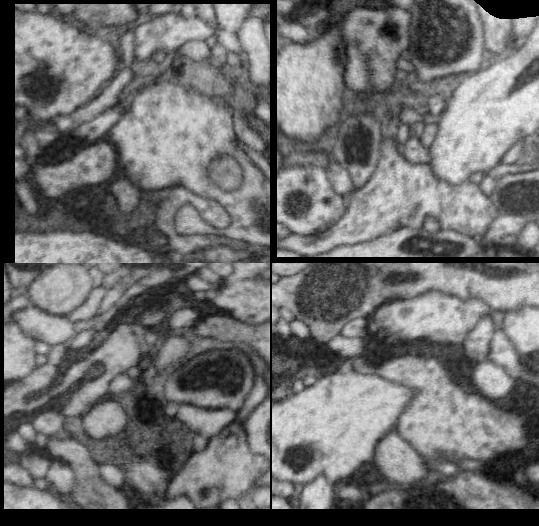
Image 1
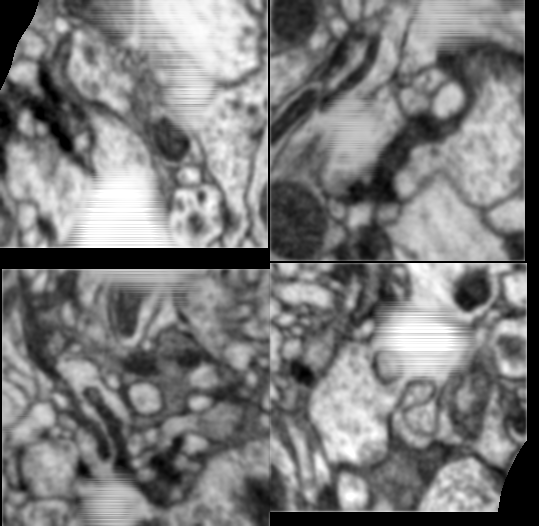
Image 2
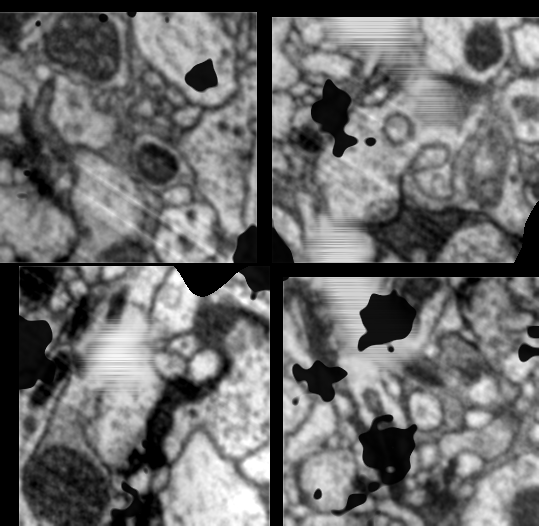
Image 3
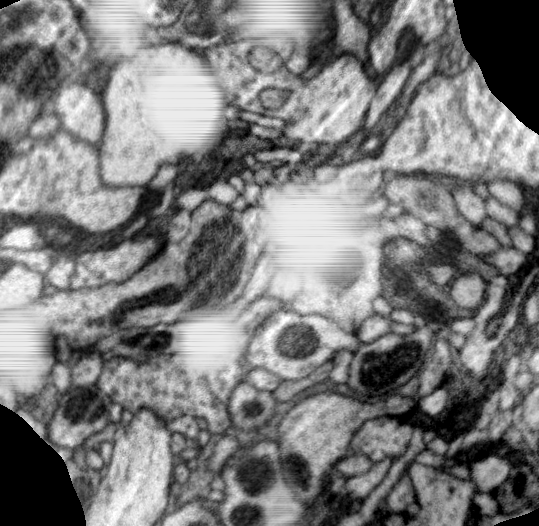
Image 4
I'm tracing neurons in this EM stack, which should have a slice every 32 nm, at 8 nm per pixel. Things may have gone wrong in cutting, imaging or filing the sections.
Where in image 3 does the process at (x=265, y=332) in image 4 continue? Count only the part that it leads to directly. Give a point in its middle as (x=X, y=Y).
(x=186, y=235)

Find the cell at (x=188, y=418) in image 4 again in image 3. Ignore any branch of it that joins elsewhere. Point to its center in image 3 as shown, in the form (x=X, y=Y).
(x=190, y=115)

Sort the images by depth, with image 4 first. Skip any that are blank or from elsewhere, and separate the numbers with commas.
4, 1, 2, 3

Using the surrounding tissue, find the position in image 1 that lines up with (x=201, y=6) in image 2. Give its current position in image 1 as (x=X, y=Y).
(x=489, y=122)

